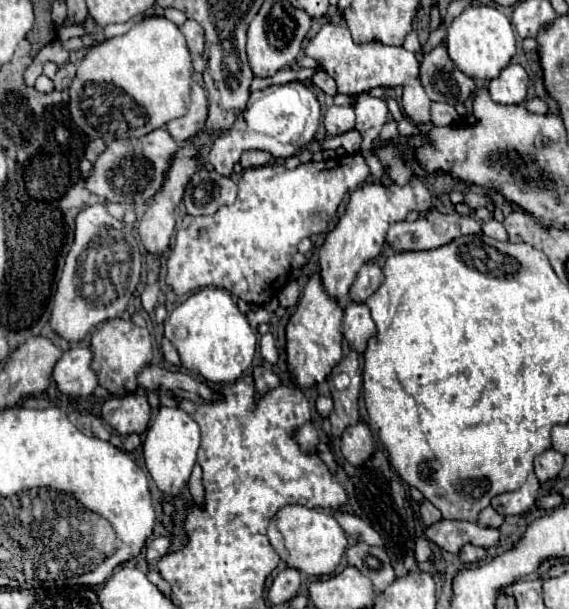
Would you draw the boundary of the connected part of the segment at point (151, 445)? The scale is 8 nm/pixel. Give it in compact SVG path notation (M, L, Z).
M159 407L151 427L147 429L147 437L143 441L143 457L145 465L155 479L157 487L165 493L165 503L163 503L163 513L165 513L165 523L171 523L171 515L175 513L175 507L169 503L175 495L181 493L185 487L191 469L197 459L197 449L199 449L199 425L197 421L187 415L179 407Z

